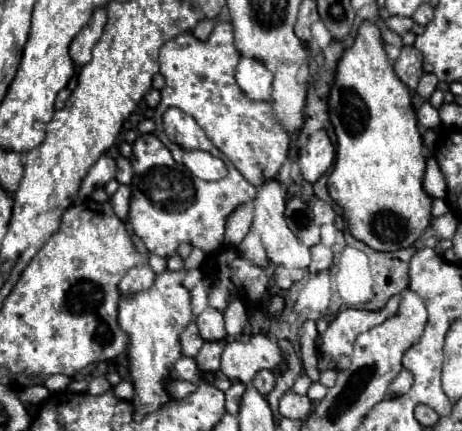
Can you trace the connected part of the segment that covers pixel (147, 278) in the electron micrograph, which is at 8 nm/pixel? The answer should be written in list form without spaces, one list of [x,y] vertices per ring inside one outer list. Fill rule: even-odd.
[[[133,267],[133,269],[127,271],[127,275],[121,279],[119,291],[121,291],[121,295],[139,293],[139,291],[149,289],[153,281],[155,281],[155,273],[153,273],[151,267]]]

